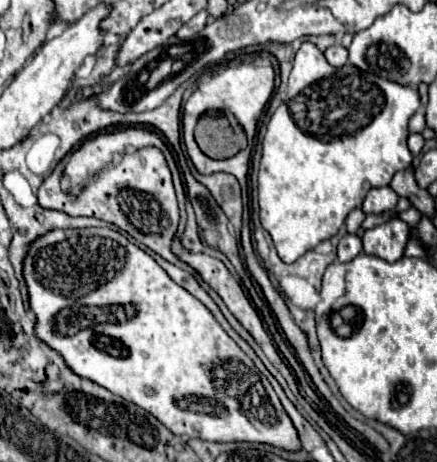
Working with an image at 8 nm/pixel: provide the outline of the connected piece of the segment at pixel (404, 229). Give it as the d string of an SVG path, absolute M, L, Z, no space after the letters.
M391 219L373 229L367 229L361 239L363 239L363 251L367 255L375 255L393 263L403 257L409 239L409 225L399 219Z

